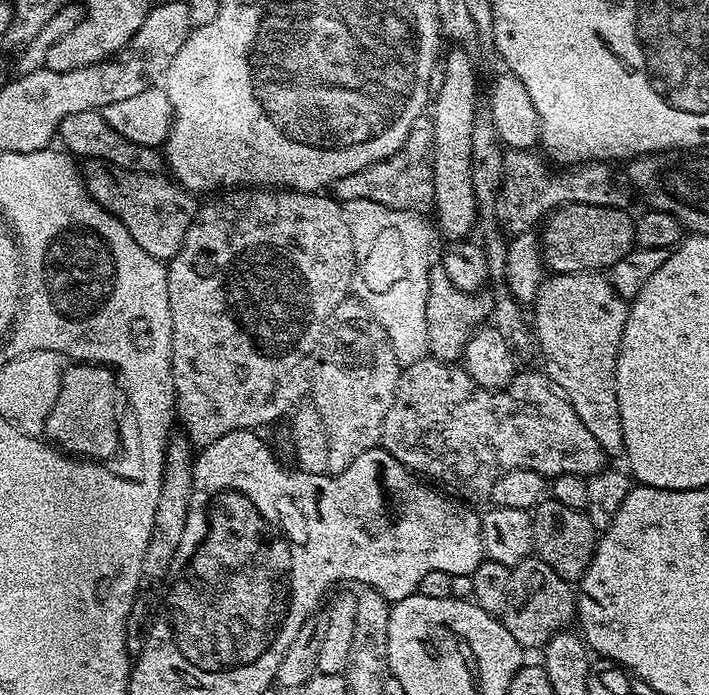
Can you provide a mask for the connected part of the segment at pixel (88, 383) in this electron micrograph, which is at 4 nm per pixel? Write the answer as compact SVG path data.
M69 363L61 371L58 402L54 402L50 418L46 418L44 436L60 451L95 462L98 457L108 456L108 452L116 448L116 407L121 402L122 388L117 373L111 367Z

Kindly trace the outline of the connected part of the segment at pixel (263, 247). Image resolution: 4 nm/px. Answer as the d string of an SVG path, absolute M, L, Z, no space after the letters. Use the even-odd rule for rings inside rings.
M240 186L235 190L217 195L208 205L196 213L196 221L186 230L186 238L174 259L167 261L168 301L172 323L172 381L176 391L175 419L182 427L189 444L197 449L230 434L234 430L260 430L263 424L272 424L279 416L287 417L301 403L300 400L312 390L312 376L316 372L314 357L324 343L324 330L328 319L338 310L344 300L349 299L354 288L356 259L354 242L350 238L350 226L344 217L341 201L328 194L313 194L295 190L273 190L268 186Z

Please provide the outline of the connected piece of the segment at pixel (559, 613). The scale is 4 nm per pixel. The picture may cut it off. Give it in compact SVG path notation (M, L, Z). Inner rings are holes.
M535 554L515 564L510 569L510 586L502 613L502 623L506 630L510 630L514 642L518 642L525 650L540 650L555 632L567 629L571 625L568 623L577 619L577 593L572 592L572 588L573 585L569 581L563 580Z

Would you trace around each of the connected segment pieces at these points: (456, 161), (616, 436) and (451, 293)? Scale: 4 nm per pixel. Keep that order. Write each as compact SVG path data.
M452 46L442 56L444 73L442 74L442 86L434 90L430 100L430 119L432 121L432 181L434 182L434 194L432 204L436 208L436 224L440 232L445 236L445 241L459 240L469 235L468 231L478 221L478 205L474 194L474 178L472 177L472 131L476 128L476 74L474 64L468 54L469 49L464 46Z
M603 271L558 272L549 275L540 283L536 299L530 305L530 312L536 315L536 340L544 355L543 371L549 380L568 399L574 414L582 418L582 426L594 434L598 446L602 446L605 457L624 456L624 435L622 434L622 414L618 406L616 389L616 363L620 353L620 343L624 327L628 321L629 301L622 299L614 290Z
M439 268L429 269L427 276L426 322L429 355L440 361L455 363L463 357L466 342L477 326L483 325L496 308L496 295L488 288L477 293L459 290Z

